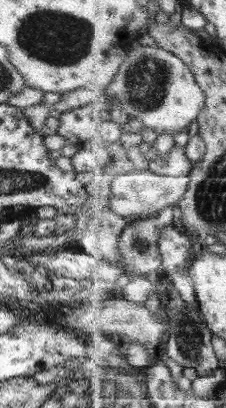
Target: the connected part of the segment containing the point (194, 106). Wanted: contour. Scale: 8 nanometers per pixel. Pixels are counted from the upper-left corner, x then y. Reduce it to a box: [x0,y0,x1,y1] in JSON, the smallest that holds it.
[102,46,207,136]

